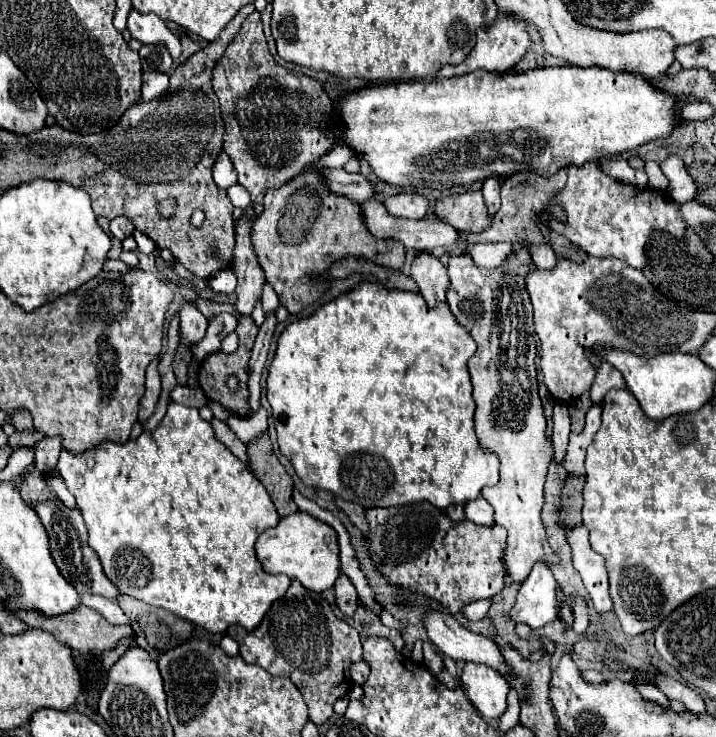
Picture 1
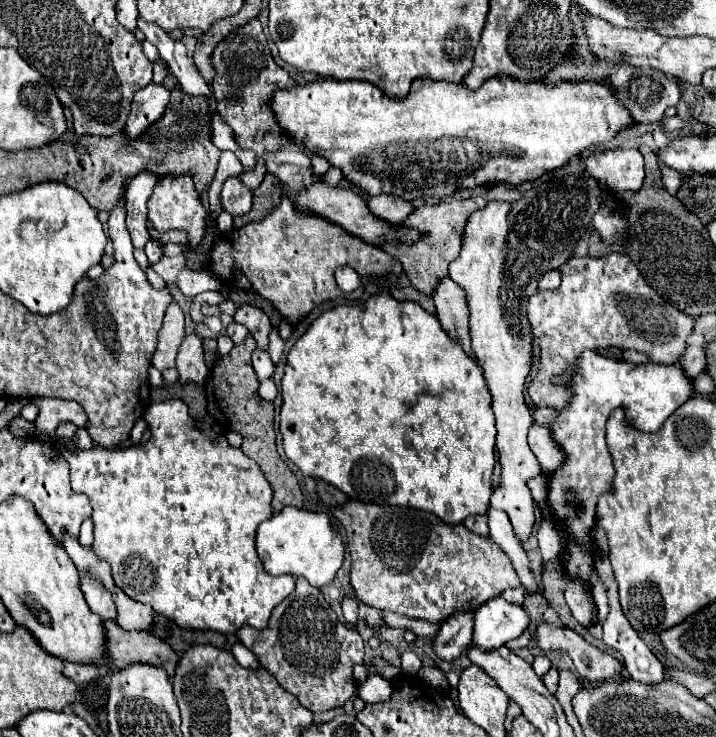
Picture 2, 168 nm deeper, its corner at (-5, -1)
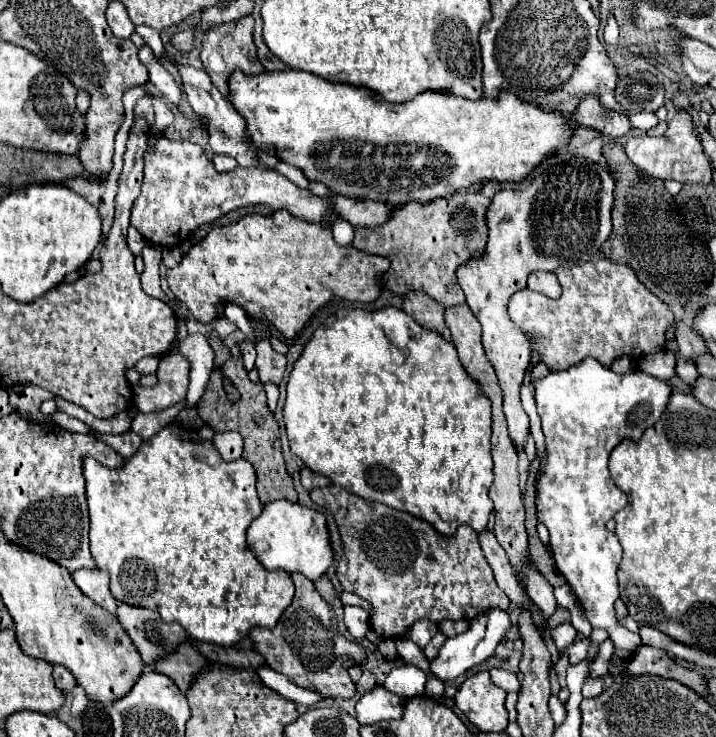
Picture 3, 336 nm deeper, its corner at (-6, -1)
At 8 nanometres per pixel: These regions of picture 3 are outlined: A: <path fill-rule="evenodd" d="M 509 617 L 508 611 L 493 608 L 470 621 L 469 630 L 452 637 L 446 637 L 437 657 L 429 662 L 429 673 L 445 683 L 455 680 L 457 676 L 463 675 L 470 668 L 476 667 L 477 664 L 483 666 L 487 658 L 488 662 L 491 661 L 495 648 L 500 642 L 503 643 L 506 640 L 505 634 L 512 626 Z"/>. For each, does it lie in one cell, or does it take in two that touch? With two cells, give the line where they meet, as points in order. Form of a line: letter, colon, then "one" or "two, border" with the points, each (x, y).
A: one

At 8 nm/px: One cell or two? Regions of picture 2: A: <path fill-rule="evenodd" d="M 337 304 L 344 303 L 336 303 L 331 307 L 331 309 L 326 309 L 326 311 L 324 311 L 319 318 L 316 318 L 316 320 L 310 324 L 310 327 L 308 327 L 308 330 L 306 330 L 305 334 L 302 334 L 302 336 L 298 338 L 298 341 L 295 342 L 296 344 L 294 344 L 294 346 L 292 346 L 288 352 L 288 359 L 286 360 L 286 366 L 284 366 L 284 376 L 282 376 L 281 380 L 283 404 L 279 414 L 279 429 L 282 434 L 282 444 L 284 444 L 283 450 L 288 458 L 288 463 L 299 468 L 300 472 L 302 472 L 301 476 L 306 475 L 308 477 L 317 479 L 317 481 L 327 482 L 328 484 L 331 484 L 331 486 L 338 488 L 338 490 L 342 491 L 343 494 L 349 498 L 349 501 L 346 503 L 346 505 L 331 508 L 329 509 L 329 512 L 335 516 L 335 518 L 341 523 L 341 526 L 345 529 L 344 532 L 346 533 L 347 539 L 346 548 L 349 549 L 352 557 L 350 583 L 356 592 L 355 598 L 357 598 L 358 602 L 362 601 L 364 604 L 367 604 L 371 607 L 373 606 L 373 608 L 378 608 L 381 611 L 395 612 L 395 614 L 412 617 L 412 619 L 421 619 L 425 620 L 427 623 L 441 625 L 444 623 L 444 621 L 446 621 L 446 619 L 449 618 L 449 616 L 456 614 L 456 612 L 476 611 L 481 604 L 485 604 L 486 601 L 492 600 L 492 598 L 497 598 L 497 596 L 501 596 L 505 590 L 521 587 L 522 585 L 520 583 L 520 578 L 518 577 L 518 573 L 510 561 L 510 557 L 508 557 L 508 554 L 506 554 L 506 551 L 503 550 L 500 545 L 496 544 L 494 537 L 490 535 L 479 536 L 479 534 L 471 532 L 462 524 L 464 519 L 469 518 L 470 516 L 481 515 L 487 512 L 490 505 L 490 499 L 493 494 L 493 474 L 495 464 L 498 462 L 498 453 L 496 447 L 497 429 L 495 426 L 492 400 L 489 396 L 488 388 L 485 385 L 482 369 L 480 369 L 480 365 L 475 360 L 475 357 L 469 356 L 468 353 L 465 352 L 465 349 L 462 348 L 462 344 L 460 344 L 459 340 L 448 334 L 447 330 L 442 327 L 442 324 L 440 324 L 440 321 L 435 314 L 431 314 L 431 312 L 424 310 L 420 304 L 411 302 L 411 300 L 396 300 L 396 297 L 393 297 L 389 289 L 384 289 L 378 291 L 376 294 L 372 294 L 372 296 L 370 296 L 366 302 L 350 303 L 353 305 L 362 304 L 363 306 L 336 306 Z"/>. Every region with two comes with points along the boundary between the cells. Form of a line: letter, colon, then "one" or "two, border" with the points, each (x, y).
A: two, border (349, 499), (357, 499), (364, 503), (411, 506), (431, 511), (446, 523), (461, 523)

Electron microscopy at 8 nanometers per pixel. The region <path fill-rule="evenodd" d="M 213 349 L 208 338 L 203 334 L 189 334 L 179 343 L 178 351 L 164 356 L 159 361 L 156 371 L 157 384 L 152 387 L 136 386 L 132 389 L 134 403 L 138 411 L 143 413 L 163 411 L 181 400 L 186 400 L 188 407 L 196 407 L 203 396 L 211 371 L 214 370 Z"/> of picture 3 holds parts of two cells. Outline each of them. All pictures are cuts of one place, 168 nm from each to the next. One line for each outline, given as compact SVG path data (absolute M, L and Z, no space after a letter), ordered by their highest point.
M189 334L179 343L178 352L189 362L190 382L186 395L186 405L196 407L197 401L203 396L211 371L214 370L213 349L208 338L203 334Z
M178 351L164 356L156 371L157 384L132 389L134 403L143 413L163 411L181 400L186 400L190 382L189 362Z

